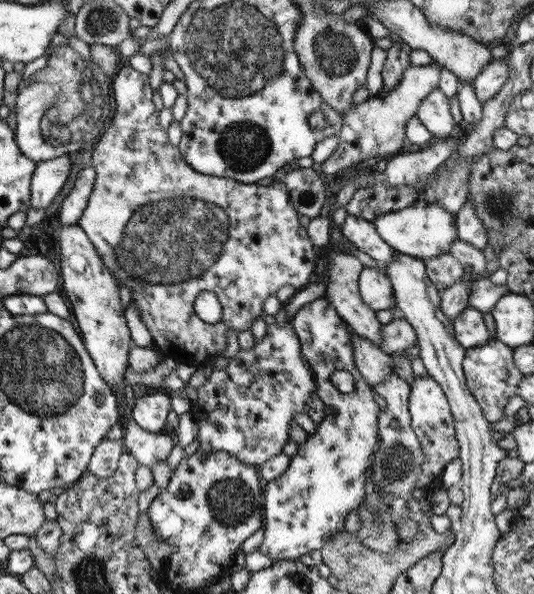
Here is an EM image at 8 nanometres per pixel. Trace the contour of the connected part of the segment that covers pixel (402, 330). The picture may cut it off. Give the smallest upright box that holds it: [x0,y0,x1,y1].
[378,317,417,356]

